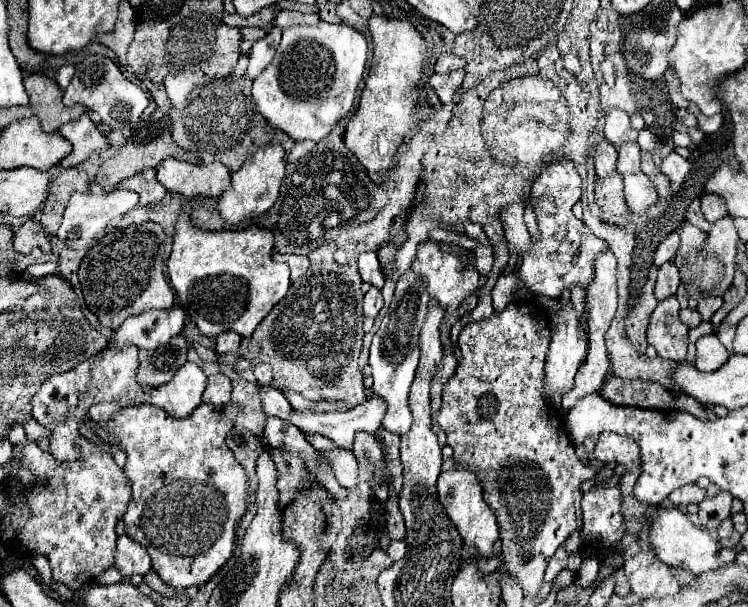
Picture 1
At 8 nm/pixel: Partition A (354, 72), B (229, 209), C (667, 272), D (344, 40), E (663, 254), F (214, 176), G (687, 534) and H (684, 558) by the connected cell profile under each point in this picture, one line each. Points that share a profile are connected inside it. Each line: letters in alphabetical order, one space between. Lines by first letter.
A D
B
C
E
F
G H

